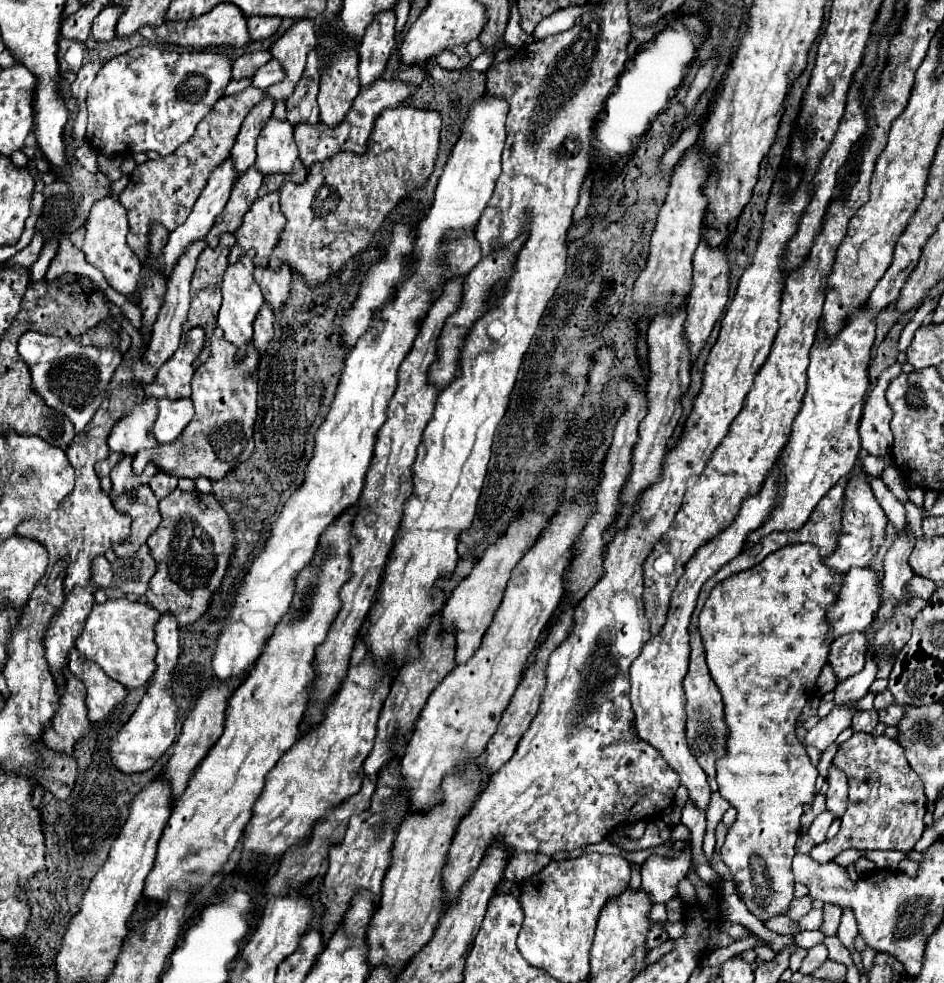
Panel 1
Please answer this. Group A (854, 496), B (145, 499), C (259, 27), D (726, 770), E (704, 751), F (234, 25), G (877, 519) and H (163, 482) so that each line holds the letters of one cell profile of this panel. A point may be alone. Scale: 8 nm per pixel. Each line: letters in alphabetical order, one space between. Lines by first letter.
A G
B
C
D
E
F
H

